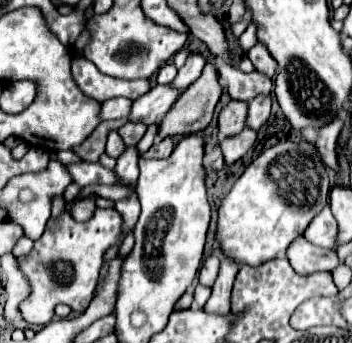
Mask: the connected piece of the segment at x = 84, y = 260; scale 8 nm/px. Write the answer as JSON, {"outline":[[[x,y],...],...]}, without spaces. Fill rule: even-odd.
{"outline":[[[96,208],[92,220],[78,224],[68,212],[60,216],[58,228],[42,234],[40,240],[34,242],[34,248],[28,256],[18,258],[22,272],[28,276],[32,284],[32,294],[20,304],[20,312],[28,324],[44,326],[54,318],[56,304],[68,304],[74,312],[84,312],[86,304],[92,300],[92,292],[100,278],[100,268],[104,262],[104,254],[110,246],[114,246],[122,236],[122,216],[114,210]],[[58,264],[64,264],[66,272],[58,272]],[[72,266],[72,274],[70,274]]]}

